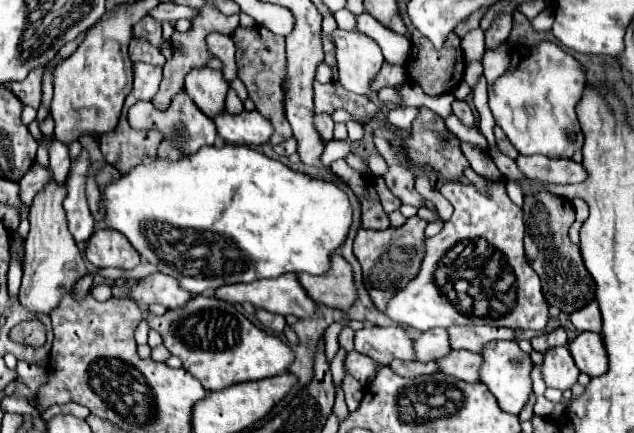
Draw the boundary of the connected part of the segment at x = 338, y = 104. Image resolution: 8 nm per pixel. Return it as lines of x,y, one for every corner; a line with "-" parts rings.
315,80
313,89
315,89
315,113
329,113
331,115
337,109
351,109
349,107
351,91
343,89
337,81
323,85

